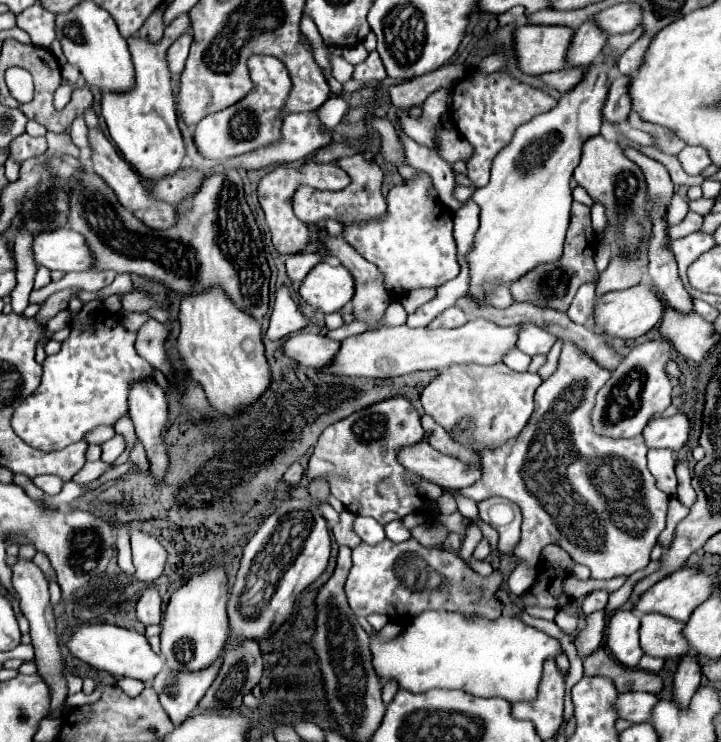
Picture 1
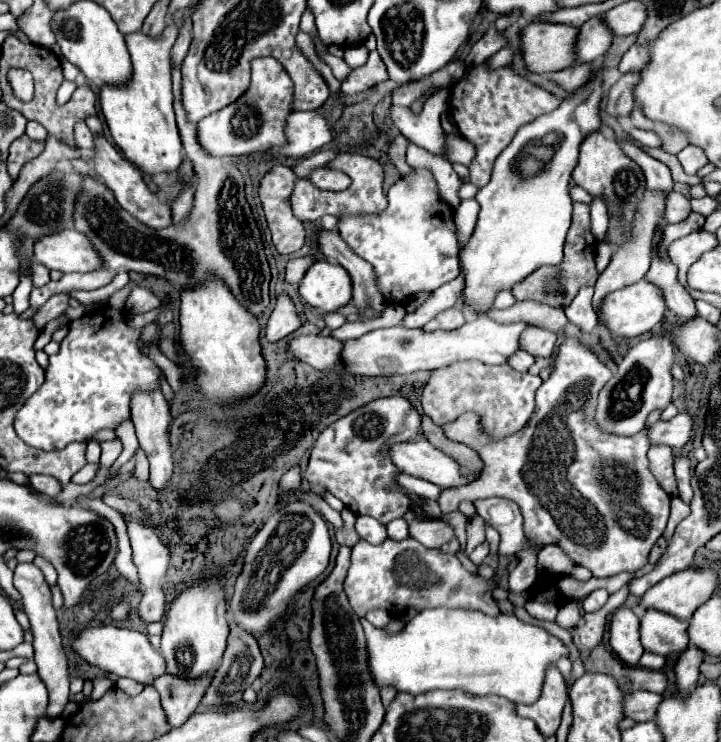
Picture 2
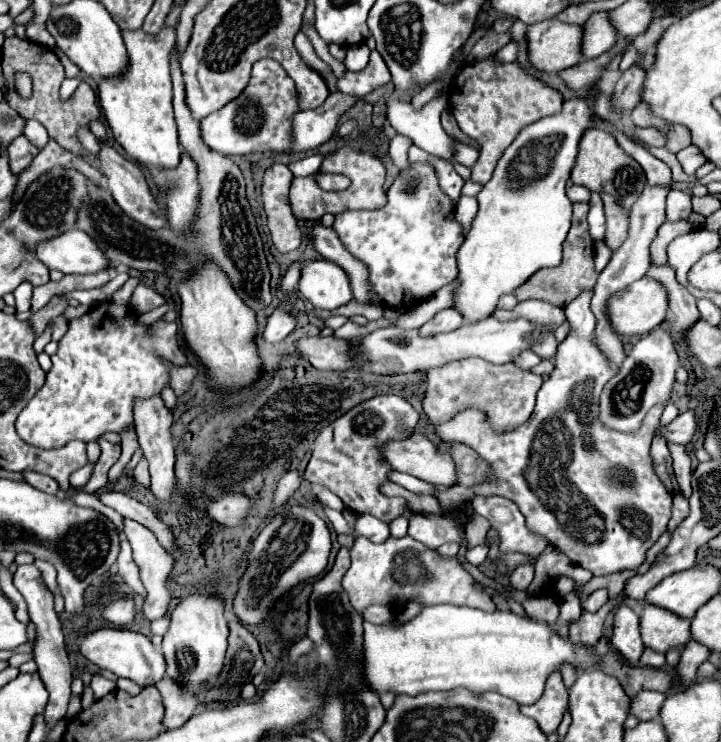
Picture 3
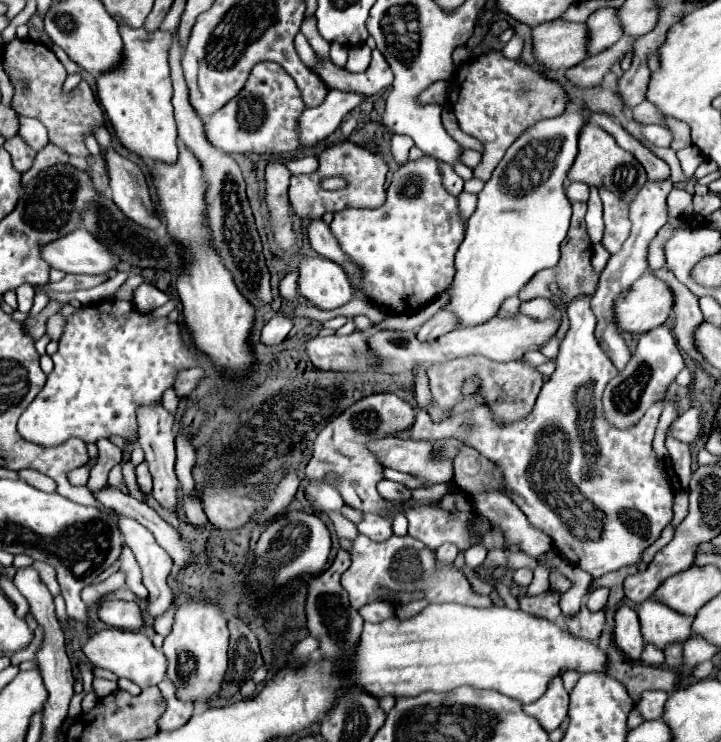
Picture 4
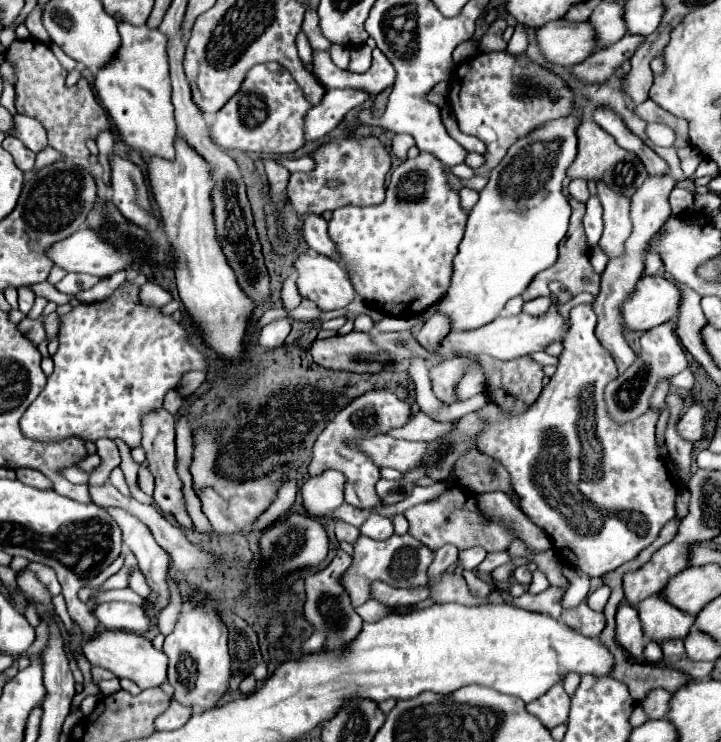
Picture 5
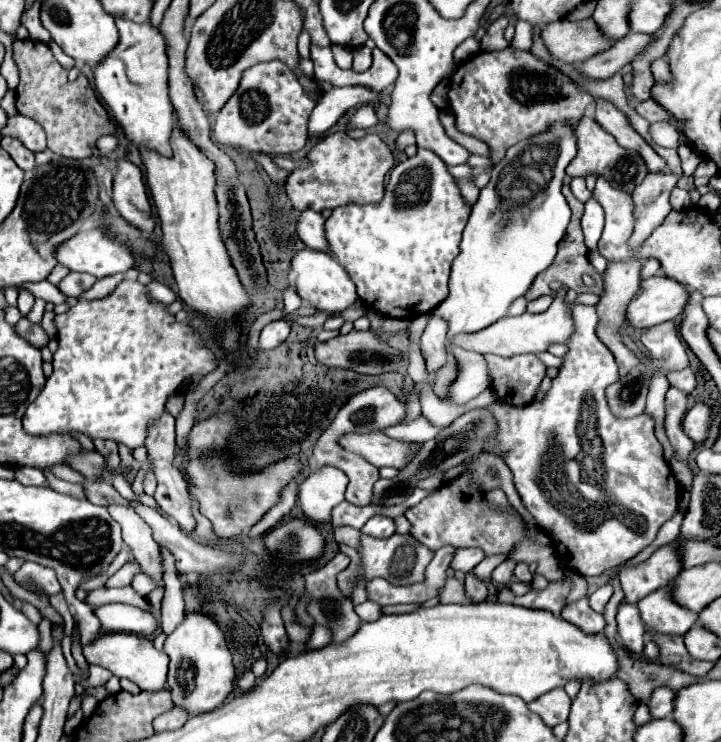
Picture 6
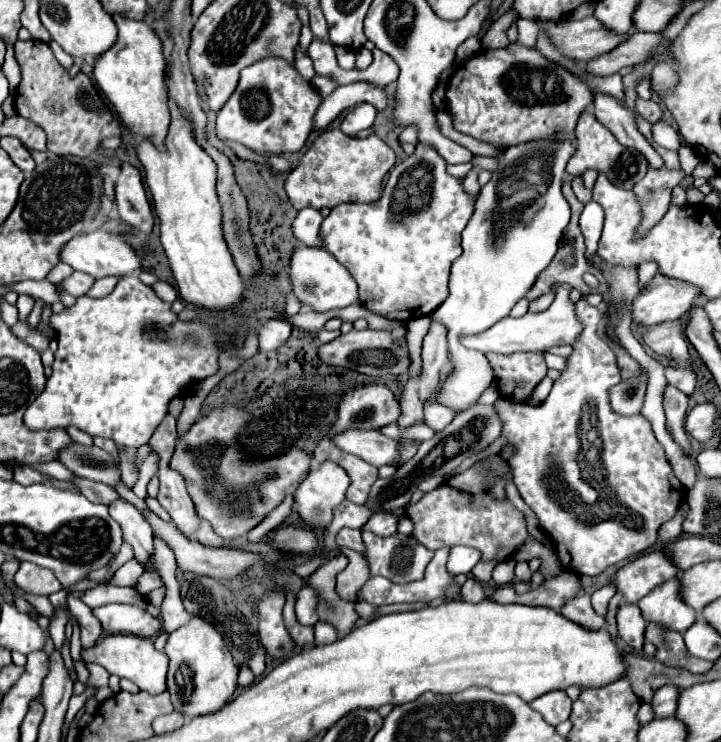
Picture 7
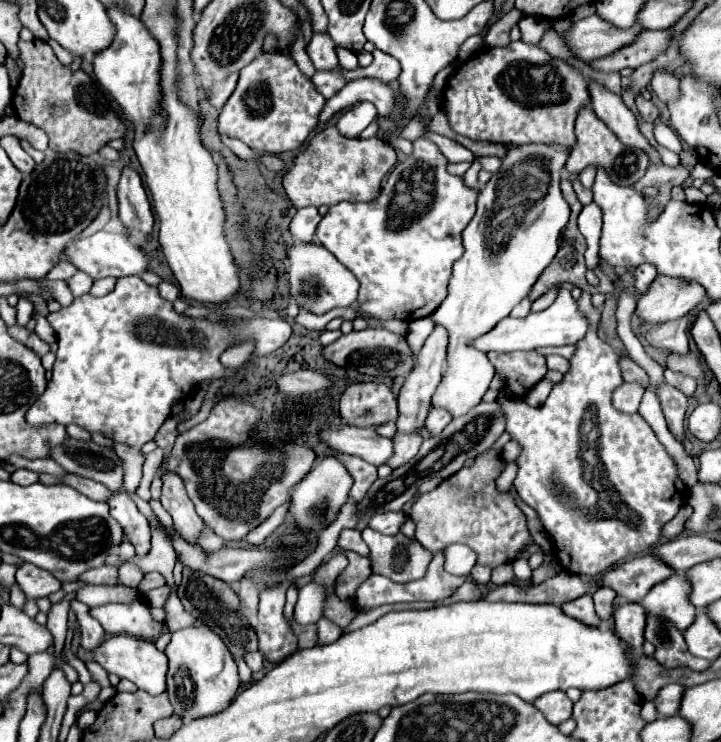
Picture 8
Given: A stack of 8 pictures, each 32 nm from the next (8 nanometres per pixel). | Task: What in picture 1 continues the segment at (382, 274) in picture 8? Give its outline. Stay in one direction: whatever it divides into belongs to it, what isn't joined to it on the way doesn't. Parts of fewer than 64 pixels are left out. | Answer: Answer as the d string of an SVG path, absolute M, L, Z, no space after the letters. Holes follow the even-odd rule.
M418 172L414 182L394 186L388 194L388 212L378 222L344 224L346 242L368 262L376 264L384 274L384 282L392 296L402 296L412 288L440 286L460 271L457 249L452 236L452 211L440 202L428 198L432 180L428 174Z

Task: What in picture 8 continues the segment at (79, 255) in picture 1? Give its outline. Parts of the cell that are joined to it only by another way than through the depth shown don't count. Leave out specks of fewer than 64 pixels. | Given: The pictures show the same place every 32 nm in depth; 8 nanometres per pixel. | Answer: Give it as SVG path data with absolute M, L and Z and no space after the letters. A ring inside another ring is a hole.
M119 219L110 220L100 232L88 236L88 238L76 238L68 248L64 250L66 260L74 264L78 270L90 274L94 280L114 276L130 276L130 274L142 274L148 268L148 256L134 244L130 244L126 236L125 228Z

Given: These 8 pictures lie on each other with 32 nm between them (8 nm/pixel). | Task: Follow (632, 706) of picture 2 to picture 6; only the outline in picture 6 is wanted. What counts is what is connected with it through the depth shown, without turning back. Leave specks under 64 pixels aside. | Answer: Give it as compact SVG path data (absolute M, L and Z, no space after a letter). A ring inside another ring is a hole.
M656 688L650 696L650 700L646 702L650 716L652 718L666 718L672 714L672 700L674 700L674 692L670 688Z

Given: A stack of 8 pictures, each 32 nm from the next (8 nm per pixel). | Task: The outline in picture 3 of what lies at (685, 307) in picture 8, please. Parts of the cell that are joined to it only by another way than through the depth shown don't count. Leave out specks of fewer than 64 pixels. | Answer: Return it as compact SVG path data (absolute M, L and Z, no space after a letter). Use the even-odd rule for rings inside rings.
M644 276L638 282L624 288L624 292L616 292L608 300L608 322L612 324L612 330L620 336L642 336L664 322L666 310L668 310L666 290L662 288L662 284Z

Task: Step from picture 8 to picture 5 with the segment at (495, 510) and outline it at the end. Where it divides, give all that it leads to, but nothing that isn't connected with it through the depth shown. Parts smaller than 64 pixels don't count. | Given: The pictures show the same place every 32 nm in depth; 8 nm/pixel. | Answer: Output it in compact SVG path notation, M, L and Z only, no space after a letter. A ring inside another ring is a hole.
M454 484L448 488L440 498L422 502L410 510L404 512L404 516L410 522L410 534L420 540L424 546L430 550L438 550L444 544L454 544L458 550L466 550L472 546L482 546L486 552L496 552L496 550L508 550L512 542L512 534L506 530L504 524L500 524L494 518L484 516L476 508L476 498L470 496L460 496L460 494L470 494L462 486Z

